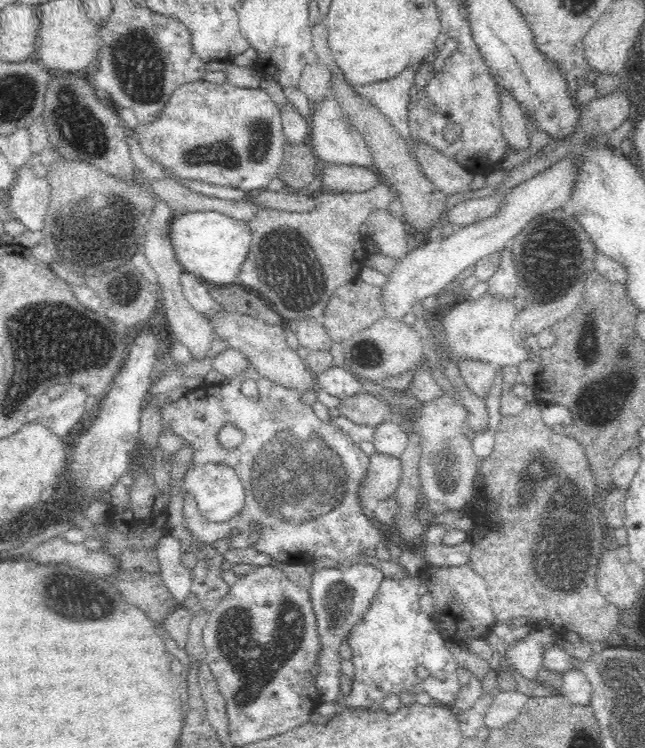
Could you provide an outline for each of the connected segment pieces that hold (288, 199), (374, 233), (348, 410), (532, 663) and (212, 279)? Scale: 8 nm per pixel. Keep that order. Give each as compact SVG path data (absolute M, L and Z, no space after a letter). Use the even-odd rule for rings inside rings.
M292 190L261 191L249 193L243 200L250 200L259 204L260 209L276 209L284 212L310 212L315 206L315 197L312 195L301 195Z
M390 208L372 210L368 221L366 236L376 243L380 255L402 259L408 252L408 237L405 233L404 217L394 217Z
M366 392L342 399L337 408L340 416L344 416L354 424L374 427L384 422L391 410L390 404L384 398Z
M533 627L527 636L508 645L507 655L503 659L500 656L500 670L509 672L506 666L514 666L524 678L536 679L536 674L543 668L544 651L554 645L556 636L557 633L551 628L536 630Z
M214 211L174 214L170 221L169 236L183 272L193 275L210 286L237 284L241 267L245 264L251 248L251 230L247 223Z

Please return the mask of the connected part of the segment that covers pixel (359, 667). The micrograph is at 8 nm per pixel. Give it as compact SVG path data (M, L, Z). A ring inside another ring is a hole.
M418 576L399 580L384 578L381 582L372 604L352 628L347 640L352 650L350 662L355 666L355 679L349 694L341 697L342 705L373 709L381 707L390 694L399 696L402 692L413 692L414 695L426 692L435 704L453 706L462 687L456 673L459 665L444 646L444 638L434 630L434 620L422 611L418 603L424 592L429 590ZM418 666L427 668L430 674L427 679L416 675Z

